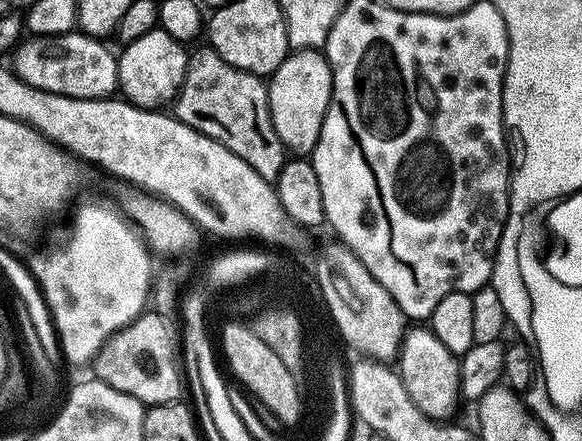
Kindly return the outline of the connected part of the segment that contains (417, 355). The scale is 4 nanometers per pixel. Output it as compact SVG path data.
M408 328L403 334L403 344L397 354L397 372L403 381L403 386L423 413L436 419L447 419L455 409L455 404L461 401L459 387L459 361L456 354L450 353L437 339L430 328Z

